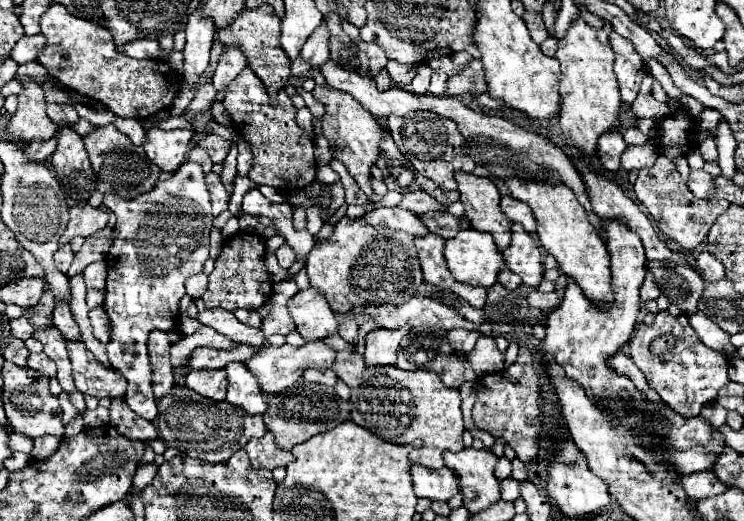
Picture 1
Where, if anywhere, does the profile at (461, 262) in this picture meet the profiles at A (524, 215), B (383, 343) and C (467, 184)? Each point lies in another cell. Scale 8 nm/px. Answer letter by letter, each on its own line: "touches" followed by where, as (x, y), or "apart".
A: apart
B: apart
C: touches (491, 236)

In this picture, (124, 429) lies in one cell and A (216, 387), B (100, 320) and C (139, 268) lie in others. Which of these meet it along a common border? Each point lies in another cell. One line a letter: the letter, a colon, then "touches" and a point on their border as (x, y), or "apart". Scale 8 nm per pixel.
A: apart
B: apart
C: touches (135, 411)

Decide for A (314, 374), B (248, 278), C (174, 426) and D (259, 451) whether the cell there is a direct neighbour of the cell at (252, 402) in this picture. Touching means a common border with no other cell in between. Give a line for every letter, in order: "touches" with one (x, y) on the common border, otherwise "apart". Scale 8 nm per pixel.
A: apart
B: apart
C: touches (242, 408)
D: apart

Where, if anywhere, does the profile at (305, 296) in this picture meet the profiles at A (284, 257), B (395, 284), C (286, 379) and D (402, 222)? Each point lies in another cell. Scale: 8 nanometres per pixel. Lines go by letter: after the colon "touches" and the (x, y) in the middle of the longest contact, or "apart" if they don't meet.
A: apart
B: touches (326, 300)
C: touches (315, 340)
D: apart

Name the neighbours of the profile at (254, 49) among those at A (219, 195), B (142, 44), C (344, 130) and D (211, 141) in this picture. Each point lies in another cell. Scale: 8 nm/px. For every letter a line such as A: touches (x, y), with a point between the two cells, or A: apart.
A: apart
B: apart
C: apart
D: apart

